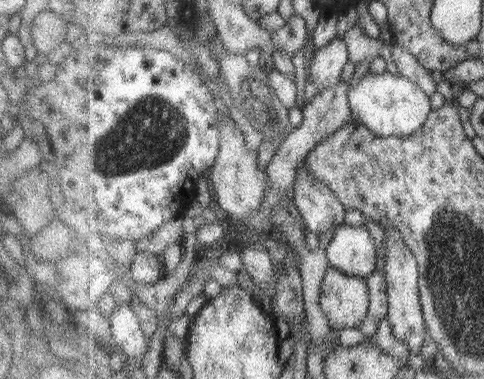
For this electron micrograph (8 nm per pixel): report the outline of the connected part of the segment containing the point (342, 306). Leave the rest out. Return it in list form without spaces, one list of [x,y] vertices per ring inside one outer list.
[[[330,267],[322,281],[320,305],[335,331],[360,327],[369,312],[369,284],[366,278],[351,276]]]

